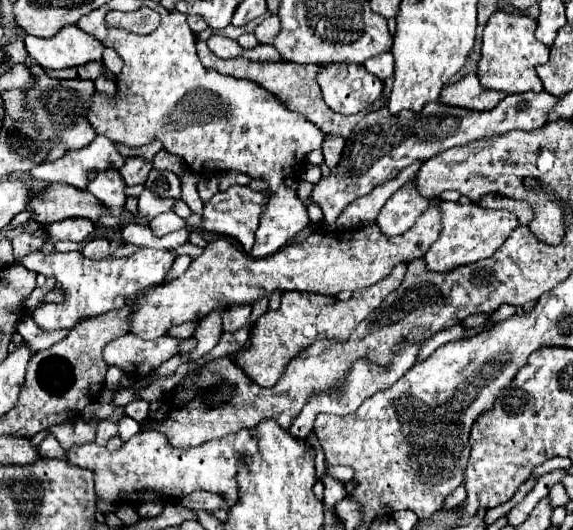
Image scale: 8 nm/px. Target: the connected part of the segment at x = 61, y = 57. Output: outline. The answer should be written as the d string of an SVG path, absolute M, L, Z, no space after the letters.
M65 26L53 38L25 36L29 56L43 68L71 68L101 60L103 44L77 26Z

